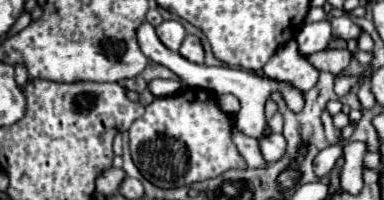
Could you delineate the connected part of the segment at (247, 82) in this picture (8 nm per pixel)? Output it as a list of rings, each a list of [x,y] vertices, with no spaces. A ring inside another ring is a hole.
[[[142,23],[138,27],[138,45],[142,49],[142,53],[158,63],[158,65],[164,65],[168,69],[172,69],[180,79],[182,83],[190,85],[190,87],[198,87],[198,89],[204,89],[208,93],[232,93],[238,97],[240,101],[240,111],[236,114],[236,129],[250,135],[250,137],[260,137],[263,134],[264,128],[267,125],[265,119],[264,106],[266,99],[270,99],[272,93],[280,93],[282,99],[286,101],[288,109],[292,113],[300,113],[304,109],[304,93],[300,89],[296,89],[294,85],[286,83],[286,81],[276,81],[272,77],[266,77],[266,75],[258,75],[258,73],[252,73],[252,71],[242,71],[242,69],[230,69],[226,65],[222,67],[206,67],[206,65],[196,65],[196,63],[190,63],[186,61],[180,53],[174,53],[170,49],[166,49],[160,39],[156,37],[156,31],[150,23]]]

